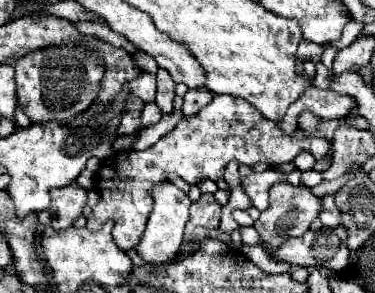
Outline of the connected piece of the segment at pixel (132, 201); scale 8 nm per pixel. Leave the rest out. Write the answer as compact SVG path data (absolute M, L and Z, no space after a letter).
M214 95L214 99L202 107L194 117L182 119L168 135L164 135L156 145L144 151L116 153L102 165L108 167L108 177L94 177L94 189L100 193L100 203L94 205L86 227L90 231L100 229L106 221L114 221L114 241L122 251L134 249L146 229L148 215L152 211L152 197L148 191L166 179L166 173L180 175L188 185L196 185L200 177L212 181L224 175L230 161L244 165L268 163L280 165L290 163L300 151L308 151L316 161L324 161L330 155L330 141L320 133L306 133L296 127L294 133L284 133L278 121L264 119L254 107L248 107L244 99L234 99L230 95Z

